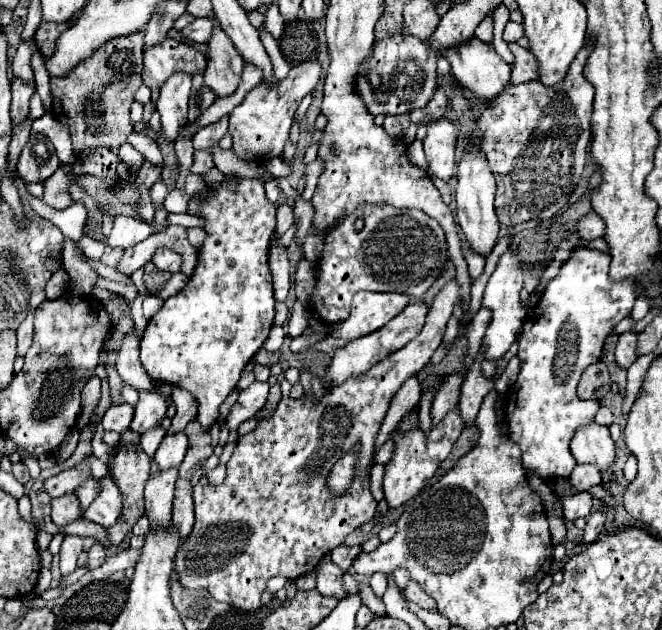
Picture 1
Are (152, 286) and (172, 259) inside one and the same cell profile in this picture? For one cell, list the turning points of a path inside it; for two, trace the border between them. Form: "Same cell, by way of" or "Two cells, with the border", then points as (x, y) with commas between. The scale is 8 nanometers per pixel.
Two cells, with the border (152, 262), (159, 270), (170, 272), (172, 275)

